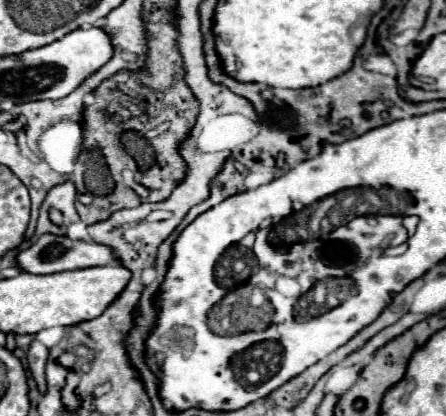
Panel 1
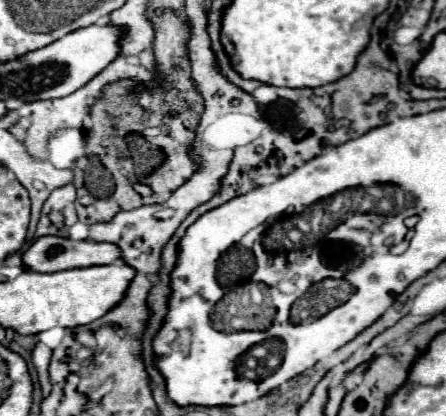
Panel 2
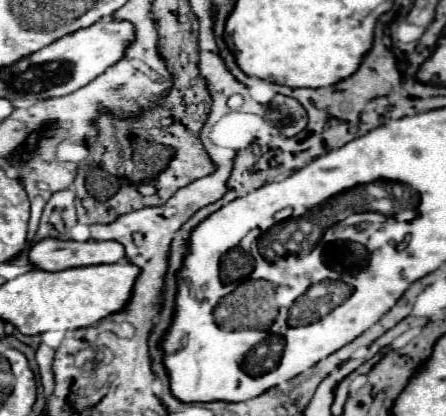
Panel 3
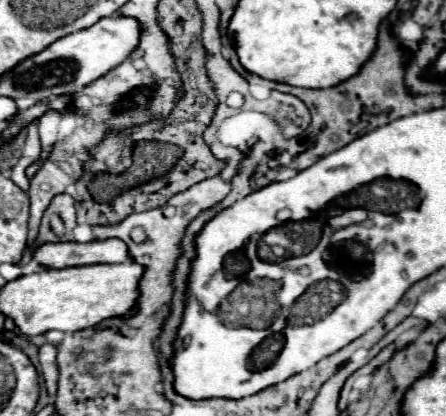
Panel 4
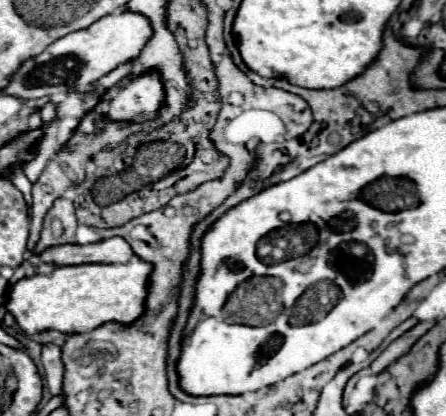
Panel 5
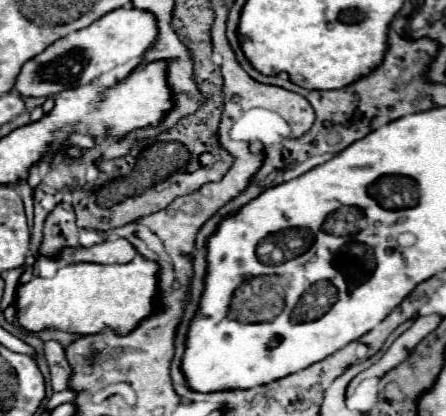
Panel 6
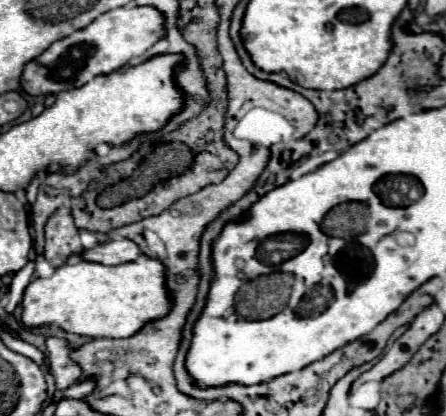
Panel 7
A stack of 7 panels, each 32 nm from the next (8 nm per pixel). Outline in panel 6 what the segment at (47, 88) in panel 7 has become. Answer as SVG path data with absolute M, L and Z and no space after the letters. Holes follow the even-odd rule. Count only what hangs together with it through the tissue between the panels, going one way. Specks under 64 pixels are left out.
M118 8L116 12L110 12L108 16L92 22L88 28L56 40L40 56L28 60L20 70L12 92L20 94L22 98L48 98L64 90L86 86L112 68L144 56L144 48L148 48L148 44L156 40L156 34L156 20L150 12L140 12L136 8Z

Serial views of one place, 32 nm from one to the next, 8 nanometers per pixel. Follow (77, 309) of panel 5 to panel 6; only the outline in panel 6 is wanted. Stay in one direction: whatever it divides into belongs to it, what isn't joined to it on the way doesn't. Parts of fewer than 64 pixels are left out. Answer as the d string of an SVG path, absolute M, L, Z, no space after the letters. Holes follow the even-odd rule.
M142 256L132 258L126 264L62 264L58 272L52 278L34 276L30 282L20 284L14 292L16 298L16 316L20 326L26 332L40 332L44 328L56 328L70 334L96 334L96 332L108 332L116 330L130 332L152 314L154 302L158 296L158 280L156 280L158 264L152 260L144 260Z

